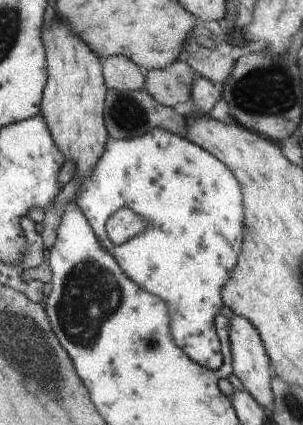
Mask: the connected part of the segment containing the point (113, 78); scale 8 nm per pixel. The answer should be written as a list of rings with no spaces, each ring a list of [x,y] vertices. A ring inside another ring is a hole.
[[[125,56],[102,58],[105,85],[117,91],[138,90],[145,87],[145,72]]]

